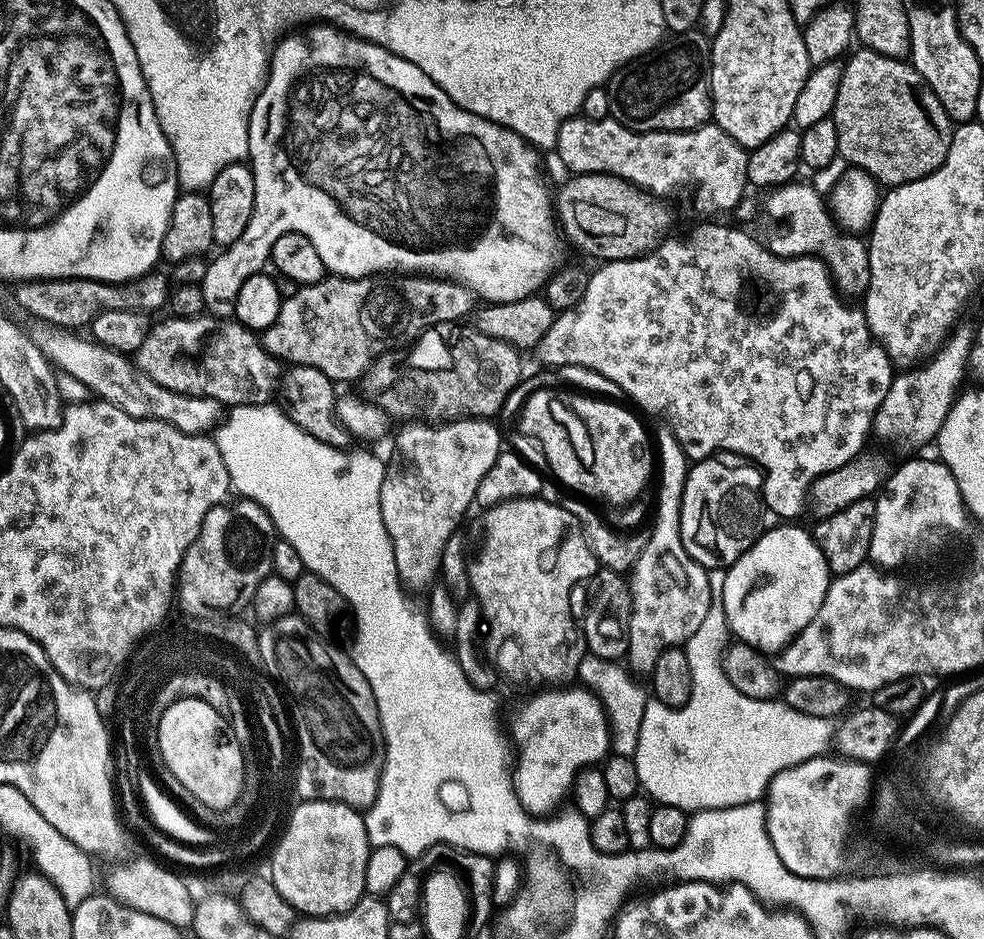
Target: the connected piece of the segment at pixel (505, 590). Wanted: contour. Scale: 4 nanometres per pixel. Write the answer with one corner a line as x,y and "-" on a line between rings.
544,499
507,500
487,509
483,513
484,537
480,549
468,561
471,595
480,605
480,615
486,625
488,659
503,679
505,676
512,684
529,684
536,689
577,679
585,653
572,652
582,640
577,617
576,620
572,617
572,591
583,580
591,581
598,571
594,554
574,514
564,511
559,503
551,504

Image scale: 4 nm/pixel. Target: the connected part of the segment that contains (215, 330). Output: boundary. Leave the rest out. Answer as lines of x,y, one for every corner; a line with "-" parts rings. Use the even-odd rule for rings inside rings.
205,314
203,316
195,316
194,318
190,318
189,320
182,320
179,318
167,318
168,320
164,320
161,324
153,323
151,327
148,329
148,333
146,334
146,338
142,341
142,346
138,346
138,350
134,354
134,363
137,368
140,369
141,372
146,373
147,376
150,378
154,378
154,382
158,382
158,386
166,386
166,390
174,390
178,394
186,394
187,396
209,396
210,398
214,398
219,402
219,404
225,406
235,406
237,404
266,404
269,403
270,396
268,394
271,392
273,393
274,387
277,385
278,382
278,371
276,372
276,368
278,368
278,361
268,353
263,346
261,337
257,335
257,333
253,332
252,329
244,327
243,324
240,323
239,320
235,318
217,318
211,314

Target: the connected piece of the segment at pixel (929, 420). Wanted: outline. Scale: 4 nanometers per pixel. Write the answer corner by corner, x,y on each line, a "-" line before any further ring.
933,355
919,370
901,371
893,379
886,398
882,398
882,406
878,406
876,417
872,419
874,436
893,444
900,452
907,448
920,448
931,440
933,443
956,402
960,379
966,376
965,357
940,355

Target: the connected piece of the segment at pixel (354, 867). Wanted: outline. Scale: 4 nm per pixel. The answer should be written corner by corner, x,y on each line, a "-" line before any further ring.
306,800
294,808
285,834
287,839
281,844
280,851
270,856
270,879
278,894
282,894
282,898
286,898
286,902
297,913
308,918
338,916
342,912
350,911
360,901
361,896
365,895
364,883
370,875
370,845
363,815
357,809
345,804
335,804
333,800

